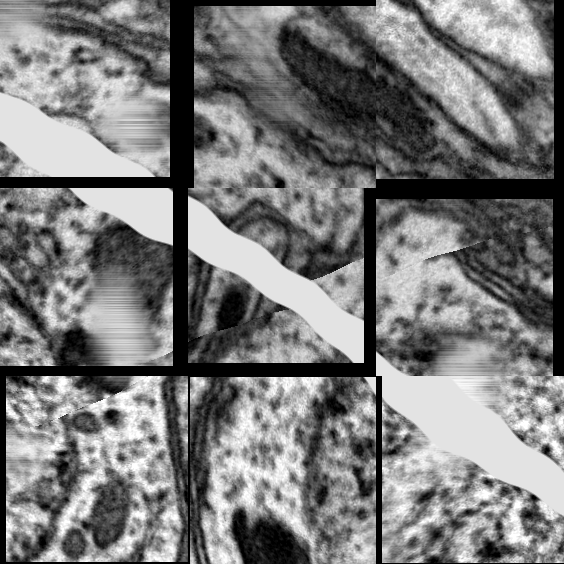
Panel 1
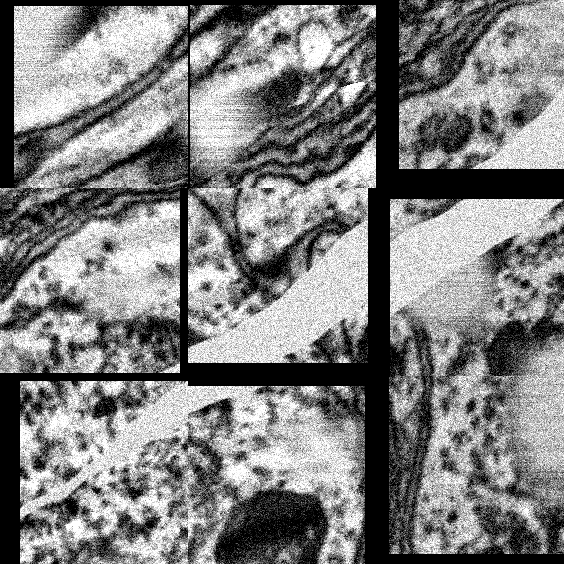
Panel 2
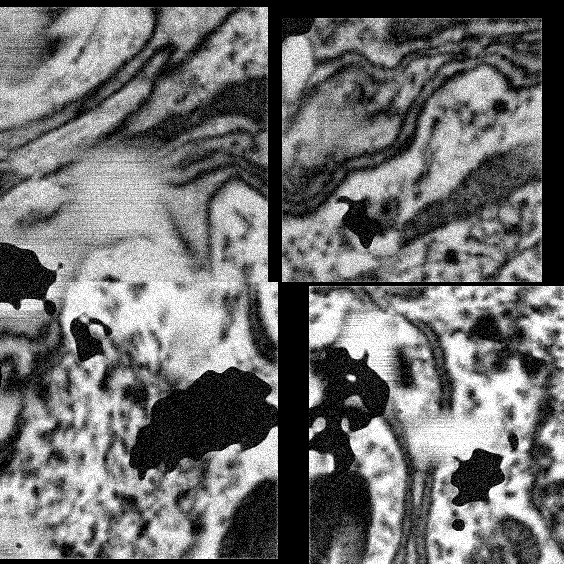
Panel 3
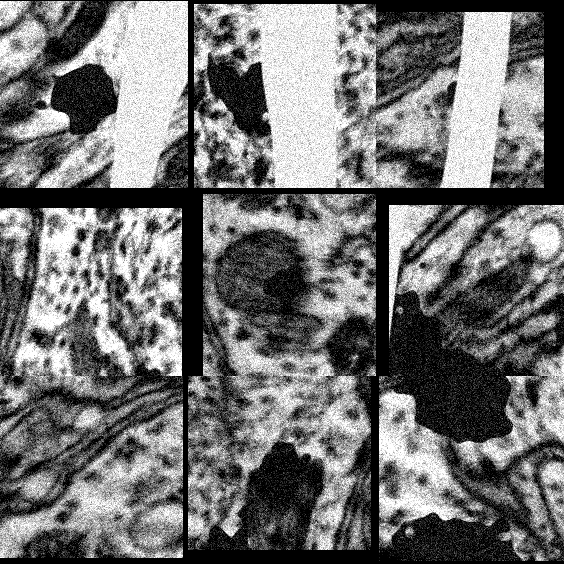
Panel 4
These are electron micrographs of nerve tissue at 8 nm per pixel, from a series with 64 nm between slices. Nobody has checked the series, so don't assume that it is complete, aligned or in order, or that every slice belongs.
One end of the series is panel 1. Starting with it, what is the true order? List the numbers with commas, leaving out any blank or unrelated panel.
1, 4, 2, 3

